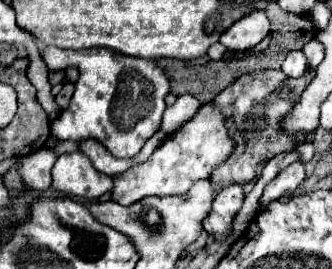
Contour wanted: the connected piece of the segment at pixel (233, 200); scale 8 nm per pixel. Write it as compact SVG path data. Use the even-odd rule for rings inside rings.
M234 184L224 188L212 202L210 214L204 218L204 230L208 234L214 234L216 240L224 240L230 236L230 228L232 228L232 220L236 216L236 212L240 210L244 202L244 192L242 186Z

